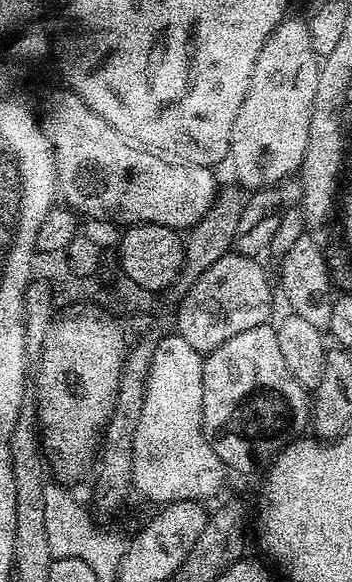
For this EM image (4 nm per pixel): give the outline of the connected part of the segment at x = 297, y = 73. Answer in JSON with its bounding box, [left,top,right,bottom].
[229,16,320,192]

